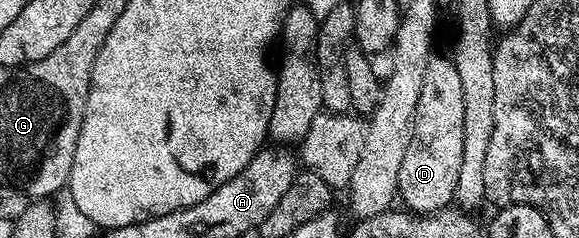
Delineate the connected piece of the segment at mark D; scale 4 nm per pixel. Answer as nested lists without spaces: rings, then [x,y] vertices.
[[[432,55],[413,116],[408,148],[400,165],[398,192],[411,212],[433,215],[447,208],[455,193],[464,151],[464,91],[451,58]]]

